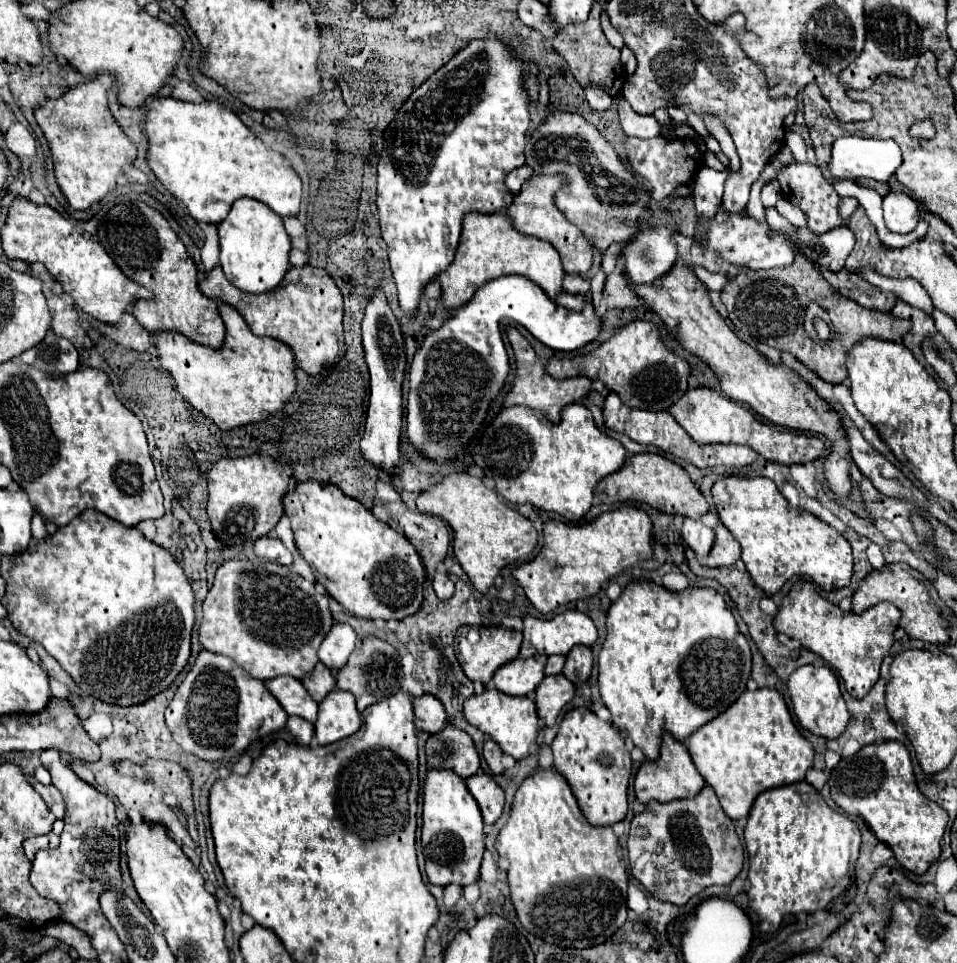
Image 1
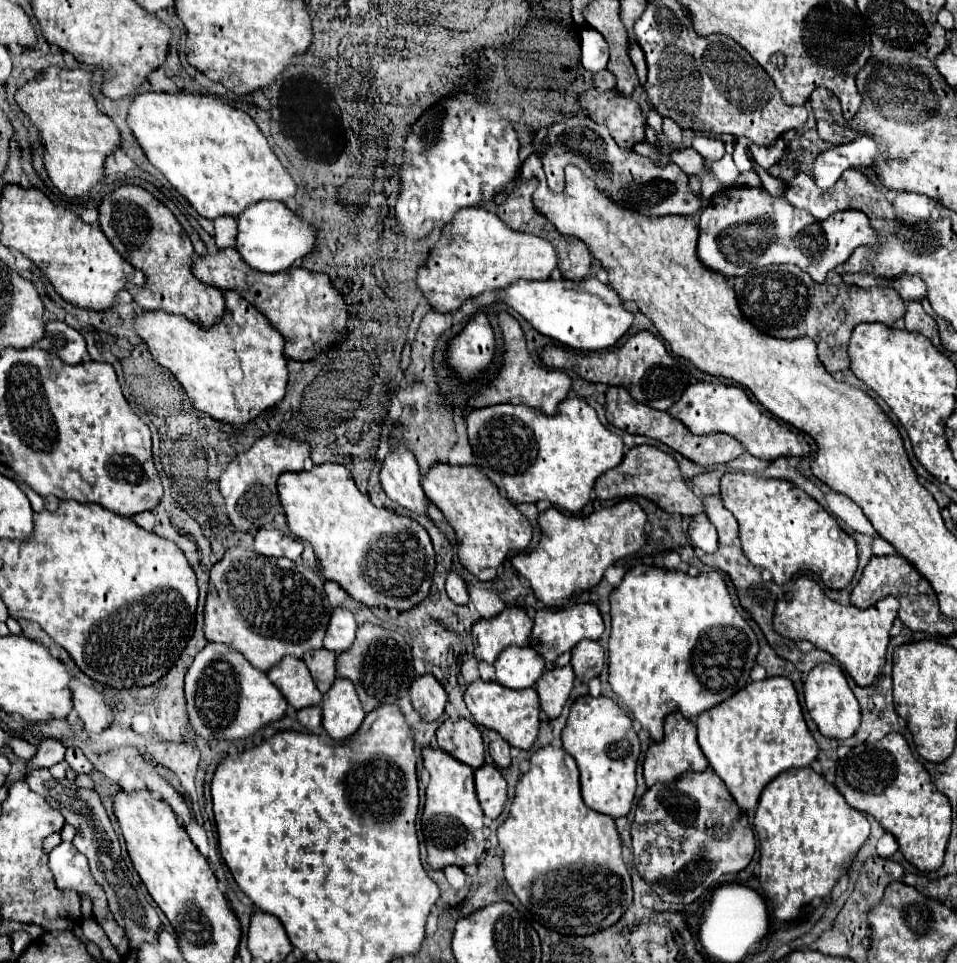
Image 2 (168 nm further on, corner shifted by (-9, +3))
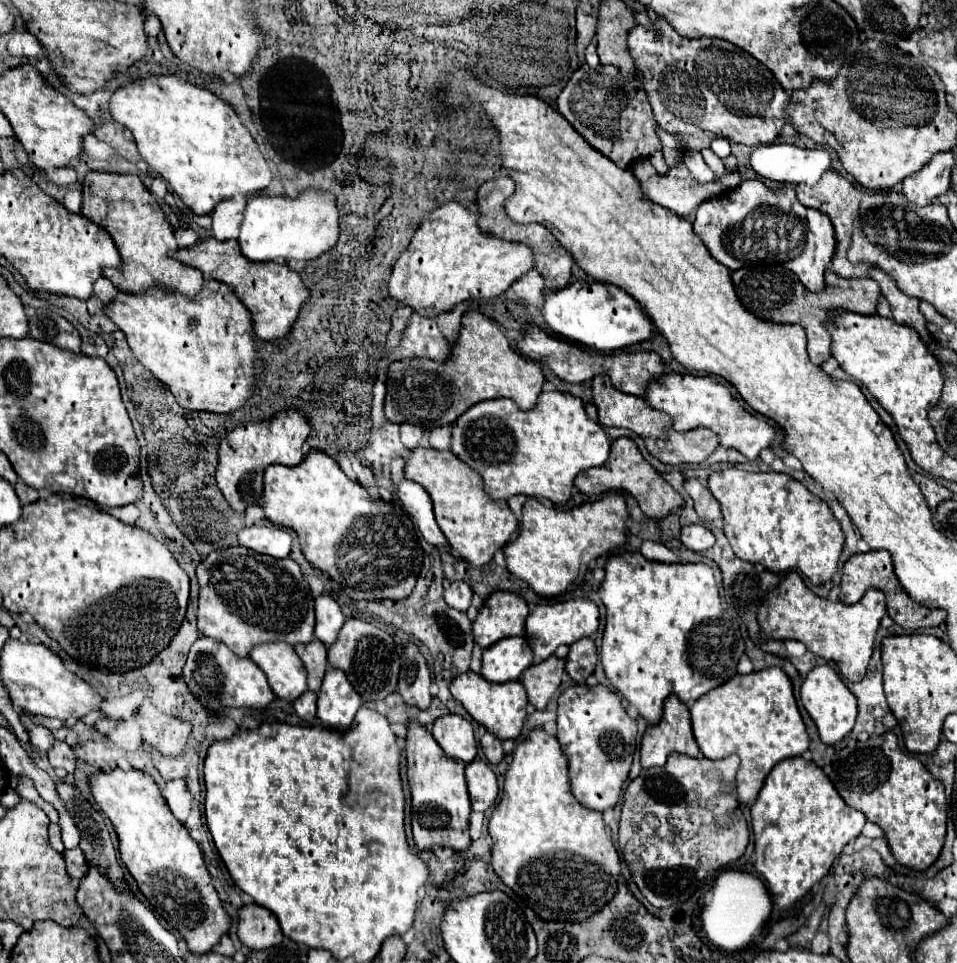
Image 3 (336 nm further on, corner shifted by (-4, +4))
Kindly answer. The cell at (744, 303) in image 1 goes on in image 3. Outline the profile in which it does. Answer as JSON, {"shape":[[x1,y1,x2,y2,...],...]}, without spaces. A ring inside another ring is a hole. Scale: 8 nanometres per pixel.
{"shape":[[756,264,746,266,732,272,732,282,740,302,746,306,748,312,762,320,778,322,778,324,800,324,808,334,808,356,810,360,820,366,824,360,830,358,830,336,824,328,828,322,830,312,836,308,846,308,858,314,874,314,876,302,880,298,880,286,870,278,840,278,832,270,826,270,826,288,822,292,810,292,804,284,792,274,790,270,780,268,778,264]]}

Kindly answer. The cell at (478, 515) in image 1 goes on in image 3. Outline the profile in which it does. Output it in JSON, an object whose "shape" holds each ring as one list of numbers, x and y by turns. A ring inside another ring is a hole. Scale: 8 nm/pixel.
{"shape":[[414,448,406,458,404,478,420,484,430,494,436,522,448,538,454,554,474,568,488,564,494,552,518,534,518,520,506,500,490,498,484,492,480,474,460,462,450,450,442,452,432,448]]}

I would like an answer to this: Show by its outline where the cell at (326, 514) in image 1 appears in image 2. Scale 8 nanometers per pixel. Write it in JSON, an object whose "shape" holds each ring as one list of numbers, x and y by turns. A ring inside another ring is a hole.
{"shape":[[325,463,311,471,283,473,277,489,291,533,313,545,323,577,339,583,355,601,409,611,429,595,435,571,429,533,411,517,377,509,355,487,347,467]]}

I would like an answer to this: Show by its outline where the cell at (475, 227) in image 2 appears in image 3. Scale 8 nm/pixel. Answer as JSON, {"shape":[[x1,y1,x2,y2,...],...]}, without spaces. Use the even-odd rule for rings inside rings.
{"shape":[[446,202,432,210,418,226,412,242,394,262,394,270,388,280,388,294,396,302,410,306,414,312,426,318,434,318,442,312,454,310,460,302,476,300,476,298,494,298,510,288,514,280,532,270,532,250,518,242,504,242,500,238,492,238,478,228,478,214,468,212,458,202]]}

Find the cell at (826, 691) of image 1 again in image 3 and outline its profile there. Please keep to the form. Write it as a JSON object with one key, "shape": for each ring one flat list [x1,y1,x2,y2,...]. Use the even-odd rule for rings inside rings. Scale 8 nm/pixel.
{"shape":[[816,666,804,680,800,698,808,714,818,726,820,738,824,744,836,744,840,742,850,730,854,728,856,720,856,696,846,688,846,684,840,680,840,676,830,666]]}

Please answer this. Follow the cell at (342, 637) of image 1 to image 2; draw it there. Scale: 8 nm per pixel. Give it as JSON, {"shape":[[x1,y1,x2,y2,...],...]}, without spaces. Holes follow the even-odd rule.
{"shape":[[337,607,331,615,329,627,327,627,327,635,325,635,325,649,335,651,337,655,341,651,347,651,353,645,355,639,355,631,357,631,357,621,353,617,351,611]]}

